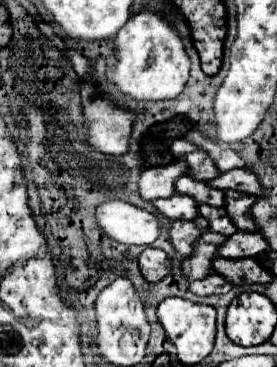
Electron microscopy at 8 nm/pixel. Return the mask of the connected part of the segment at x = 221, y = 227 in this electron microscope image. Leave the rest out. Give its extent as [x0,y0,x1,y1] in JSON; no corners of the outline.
[198,203,238,237]

